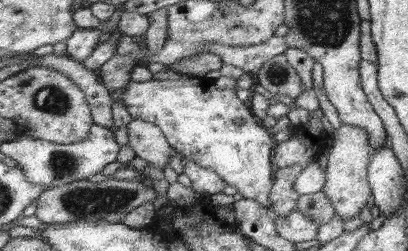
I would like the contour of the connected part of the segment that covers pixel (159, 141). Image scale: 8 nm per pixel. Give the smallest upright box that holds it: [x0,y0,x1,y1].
[127,118,175,169]

